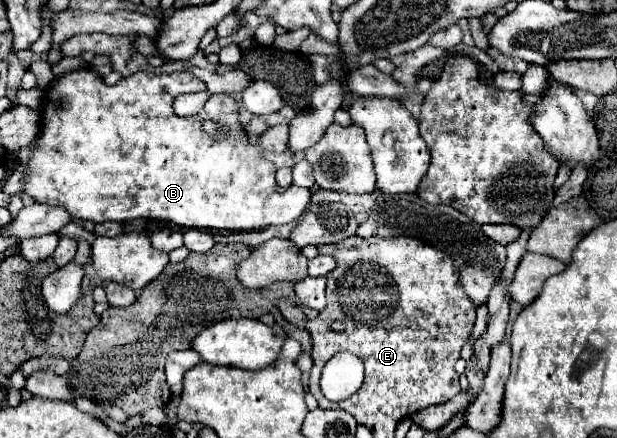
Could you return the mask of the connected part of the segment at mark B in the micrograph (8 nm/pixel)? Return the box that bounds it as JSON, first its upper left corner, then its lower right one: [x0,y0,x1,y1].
[25,69,313,231]

